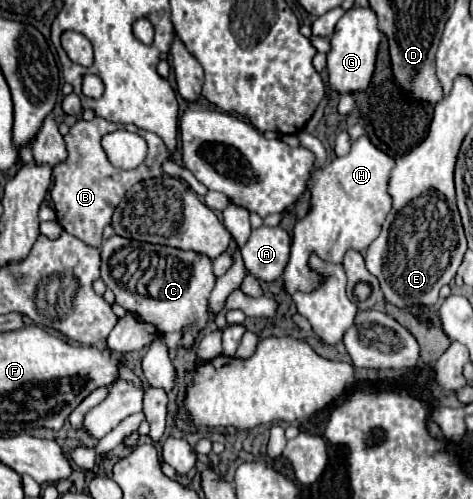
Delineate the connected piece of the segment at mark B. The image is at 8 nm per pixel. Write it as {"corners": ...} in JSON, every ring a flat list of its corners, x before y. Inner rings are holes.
{"corners":[[93,118,91,122,87,120,79,120,75,126,71,126,69,134,65,136,65,144,67,144,67,158,59,164,55,164,53,168,53,188,51,188,51,200,57,212,57,222,61,224,61,228,69,234,73,234,75,238,83,240,85,244,91,244,93,248,99,248,103,242,103,228,111,222,113,210,119,206,121,198,125,196,125,192,141,182,141,180,149,180,149,178,157,178,161,176,161,166,163,162,167,162,171,158,169,148,165,146,165,142,147,130,141,130,133,124,113,124,107,122,103,118],[119,128,125,128,129,132,137,132,145,138,149,152,143,164,139,164,133,170,119,170,115,168,103,146,101,146,101,138,109,132,115,132]]}

